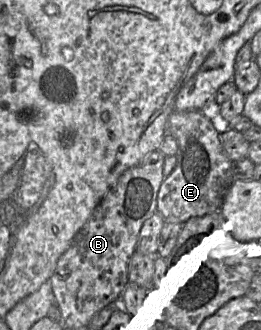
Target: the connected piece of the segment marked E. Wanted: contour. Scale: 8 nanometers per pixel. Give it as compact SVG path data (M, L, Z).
M174 110L166 123L166 135L177 141L177 165L160 187L158 213L166 224L184 224L192 218L222 218L227 194L235 182L235 163L224 152L221 134L201 111Z

